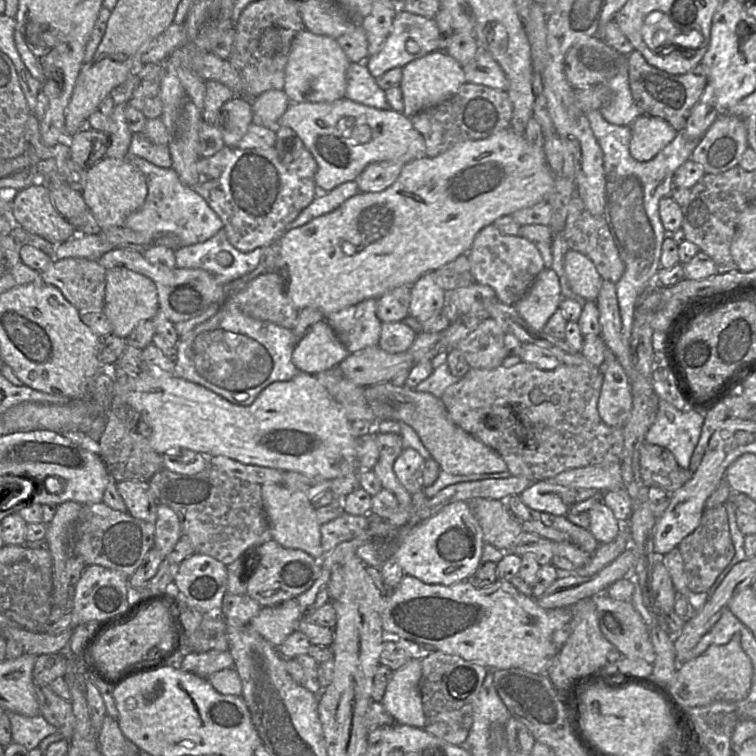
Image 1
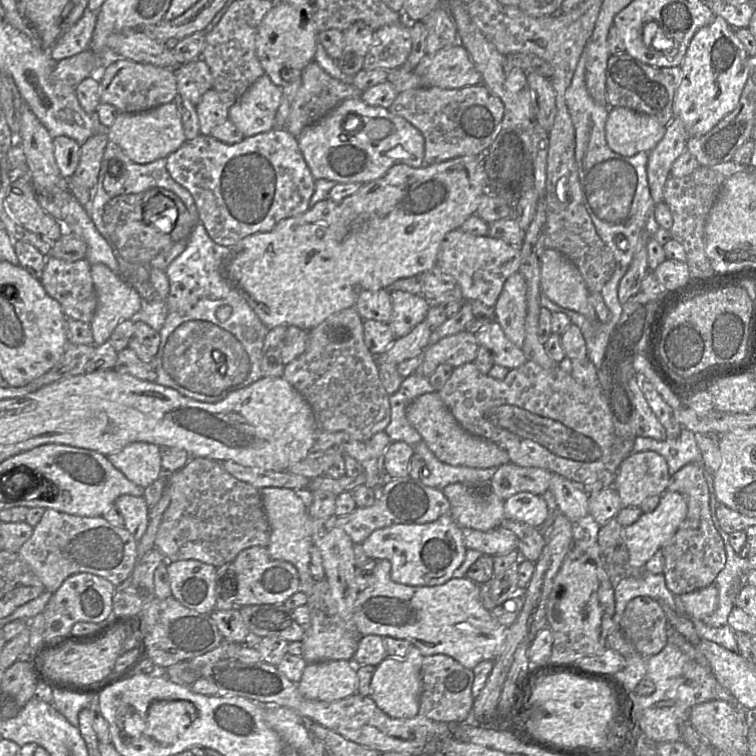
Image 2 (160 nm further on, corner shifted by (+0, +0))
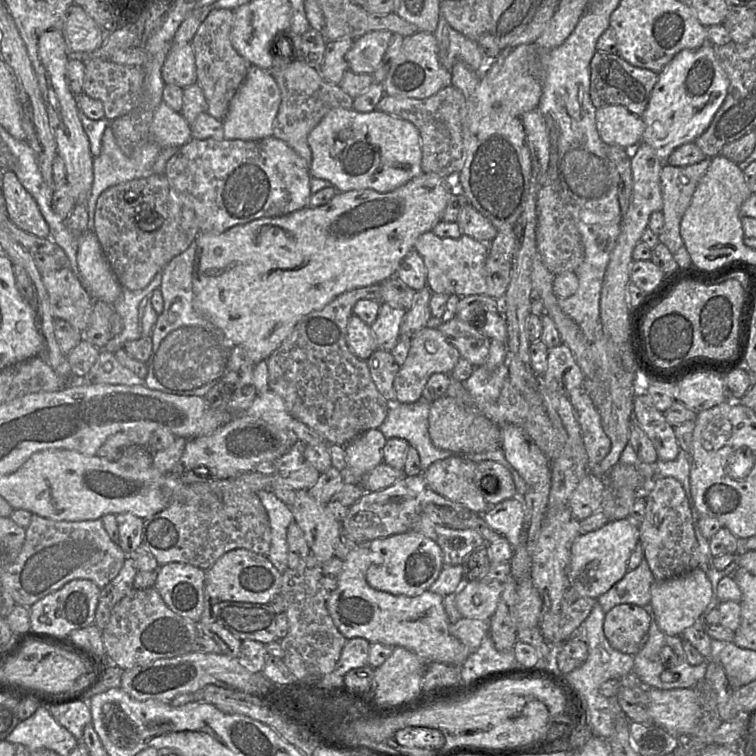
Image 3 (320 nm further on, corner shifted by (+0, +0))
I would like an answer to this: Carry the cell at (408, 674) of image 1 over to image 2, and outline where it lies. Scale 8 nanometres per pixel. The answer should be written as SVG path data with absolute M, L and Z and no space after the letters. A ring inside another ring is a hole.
M412 645L406 656L402 658L387 657L375 667L375 672L370 683L370 698L389 717L412 719L418 715L422 694L422 661L423 656L421 651Z

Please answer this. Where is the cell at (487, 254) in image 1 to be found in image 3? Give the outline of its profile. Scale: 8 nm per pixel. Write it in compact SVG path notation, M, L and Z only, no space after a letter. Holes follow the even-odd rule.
M433 232L418 237L414 250L420 254L427 269L427 286L433 293L460 297L486 294L485 264L490 242L477 241L467 235L459 238L440 238Z

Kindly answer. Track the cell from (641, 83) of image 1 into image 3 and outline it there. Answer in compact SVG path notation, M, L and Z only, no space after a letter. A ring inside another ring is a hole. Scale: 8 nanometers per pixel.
M596 51L590 62L590 97L593 105L622 105L634 115L641 116L658 80L658 73L635 67L615 53Z

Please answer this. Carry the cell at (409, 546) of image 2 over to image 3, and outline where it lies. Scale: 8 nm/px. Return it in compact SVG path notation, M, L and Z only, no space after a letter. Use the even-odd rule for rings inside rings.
M417 531L371 540L368 549L382 558L380 565L371 565L366 572L368 585L392 595L414 597L427 591L443 570L443 556L438 544Z

